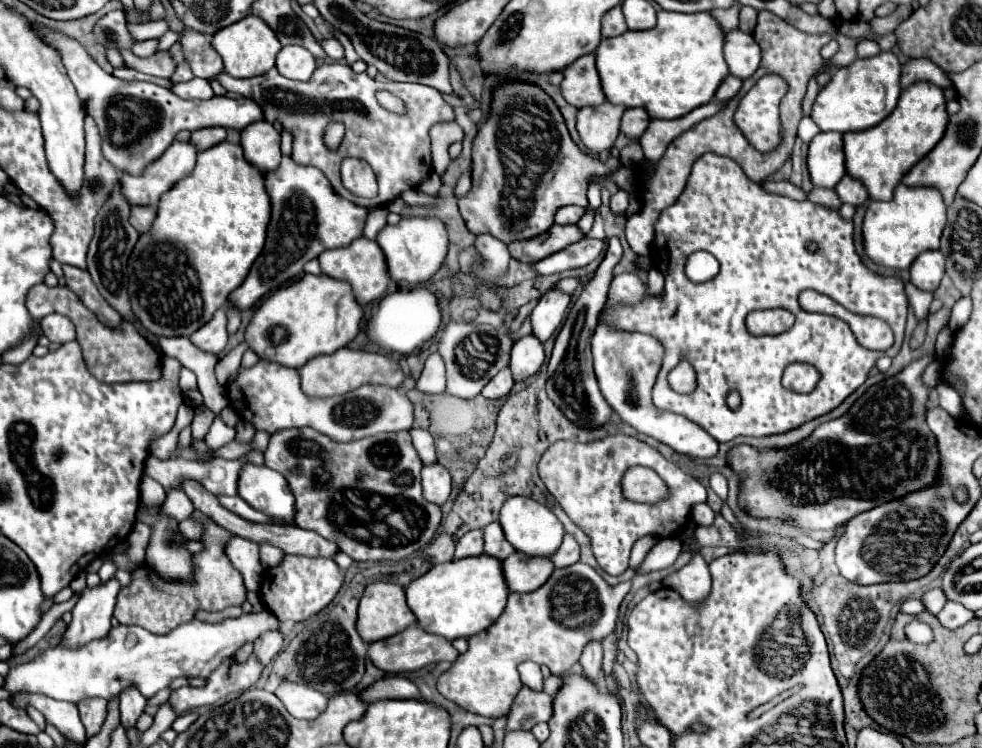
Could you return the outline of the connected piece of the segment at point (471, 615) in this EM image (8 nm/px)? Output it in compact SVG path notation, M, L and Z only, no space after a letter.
M479 555L479 557L467 557L459 561L449 561L431 567L425 575L415 579L407 589L407 605L415 613L419 625L435 635L443 635L447 641L459 639L459 637L471 637L479 631L485 631L491 627L493 621L505 611L505 603L509 597L509 587L505 583L505 575L501 571L501 559L493 559L491 555Z

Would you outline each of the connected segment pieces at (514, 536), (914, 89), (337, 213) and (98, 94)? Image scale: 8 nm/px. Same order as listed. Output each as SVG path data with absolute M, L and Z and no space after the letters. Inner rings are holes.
M515 495L515 497L509 497L503 507L501 507L501 513L499 513L499 523L505 531L505 537L507 541L521 553L525 555L545 555L545 557L551 557L561 541L563 541L563 525L561 521L551 513L551 509L547 509L545 505L533 501L531 497L521 497L521 495Z
M925 81L913 83L901 93L893 113L879 125L865 131L843 135L847 173L865 183L869 199L891 199L893 189L901 181L903 173L907 173L919 159L923 159L939 143L947 123L949 113L945 109L943 89Z
M283 157L279 169L265 175L267 193L271 197L271 221L267 229L267 243L255 259L247 279L229 293L229 303L237 311L253 309L267 293L279 289L283 283L303 275L303 265L317 259L323 251L345 247L363 235L367 209L347 199L341 199L329 179L317 167L305 167L291 157Z
M37 25L35 29L49 45L53 45L61 53L63 65L69 73L69 79L77 87L79 99L85 103L87 115L91 115L99 127L103 157L117 169L119 175L141 175L141 171L149 163L163 155L163 151L173 143L175 135L183 129L195 131L203 127L225 127L241 131L249 123L265 119L265 115L261 115L261 107L257 107L257 103L247 97L213 97L209 101L185 101L155 83L121 81L113 75L107 75L75 39Z

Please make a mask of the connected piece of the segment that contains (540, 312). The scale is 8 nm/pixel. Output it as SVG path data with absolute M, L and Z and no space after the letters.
M551 287L549 291L545 291L545 295L539 299L539 303L531 313L533 335L537 335L541 341L547 341L563 321L569 301L571 301L571 295L563 293L557 287Z

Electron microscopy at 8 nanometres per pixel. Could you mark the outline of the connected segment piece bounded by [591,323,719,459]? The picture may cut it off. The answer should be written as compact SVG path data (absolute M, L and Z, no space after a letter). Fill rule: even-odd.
M599 323L597 331L591 339L591 349L593 349L595 375L597 375L601 393L607 399L607 403L613 407L613 411L625 423L633 425L637 431L641 431L645 435L655 437L657 441L669 445L671 449L691 455L691 457L709 459L719 451L719 443L697 423L693 423L677 413L659 411L653 405L649 385L655 385L657 371L661 369L661 359L663 359L663 347L657 339L653 339L649 335L641 335L641 333L615 331L615 329Z

